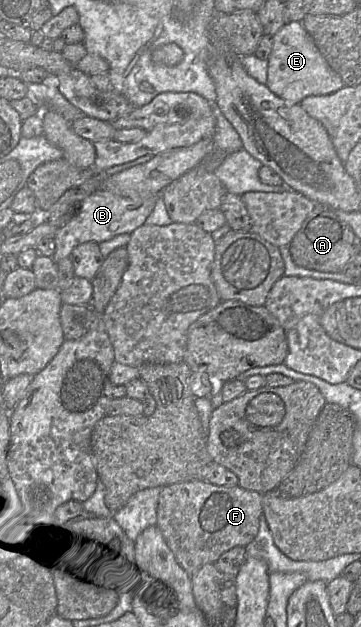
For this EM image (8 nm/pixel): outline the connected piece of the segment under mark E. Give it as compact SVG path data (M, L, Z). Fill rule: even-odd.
M300 21L286 23L272 36L272 40L266 86L278 97L300 104L307 96L332 94L345 86L341 76L330 67Z

